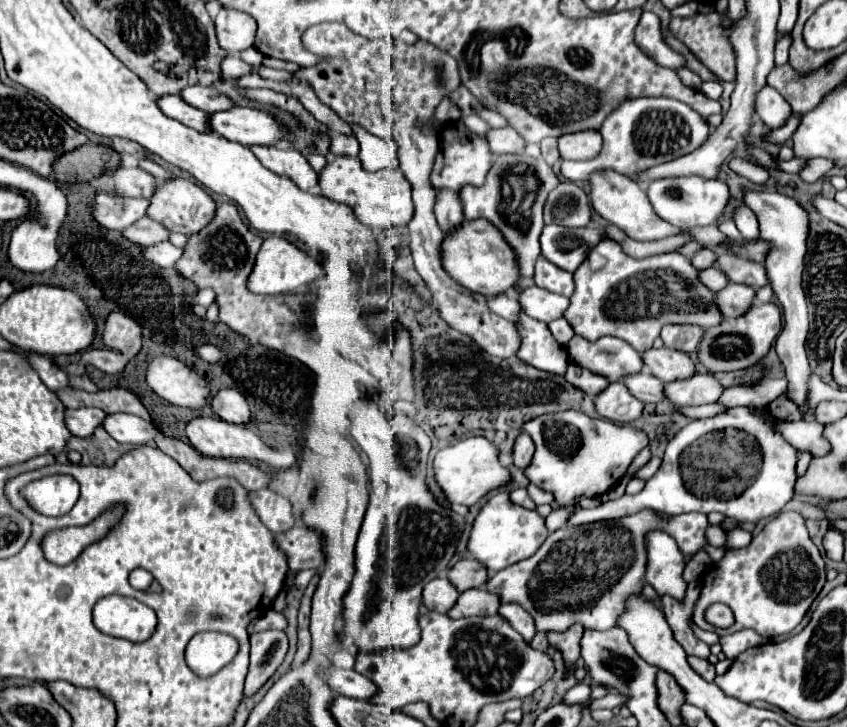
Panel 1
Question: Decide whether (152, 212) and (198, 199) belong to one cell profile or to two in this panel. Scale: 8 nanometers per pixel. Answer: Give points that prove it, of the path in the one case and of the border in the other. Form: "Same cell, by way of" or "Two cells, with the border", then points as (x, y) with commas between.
Same cell, by way of (178, 209)

